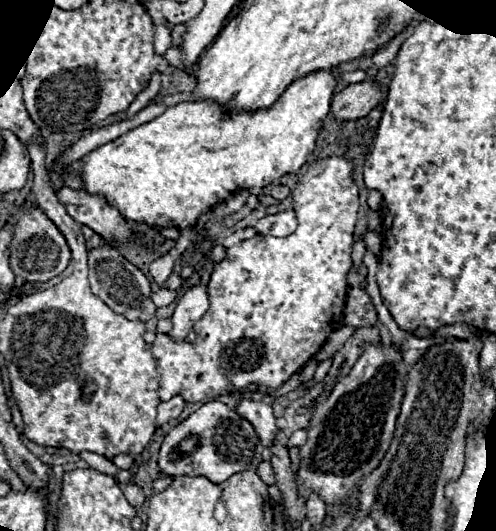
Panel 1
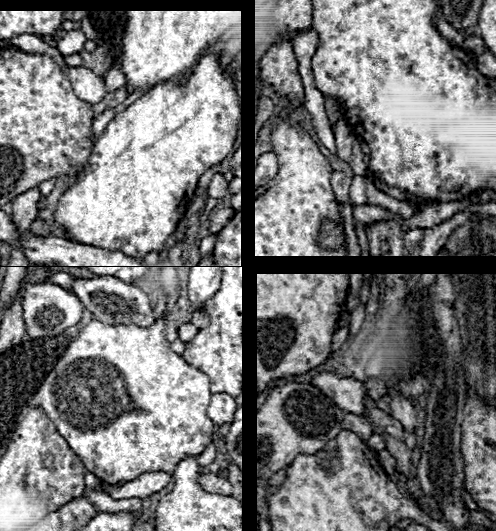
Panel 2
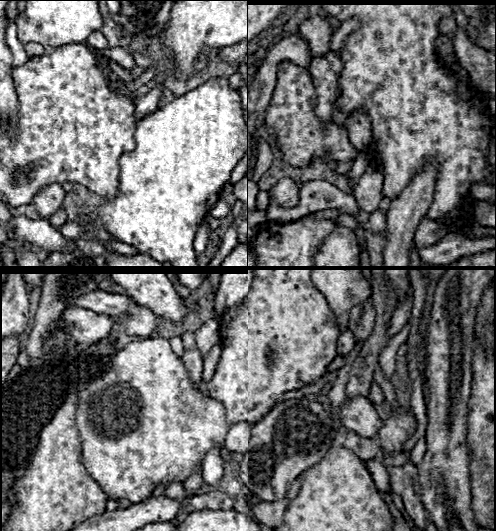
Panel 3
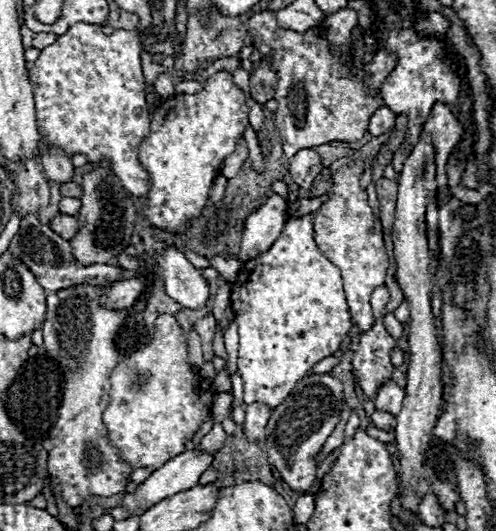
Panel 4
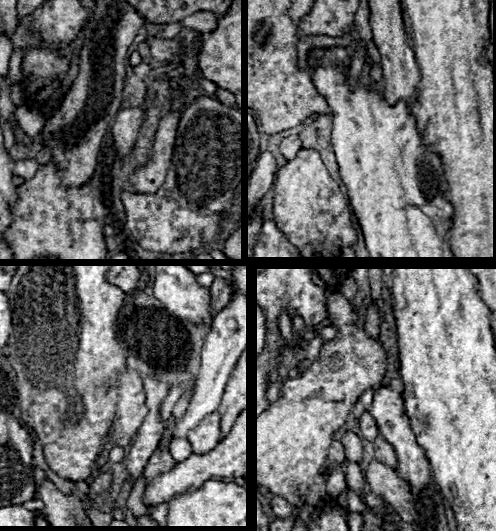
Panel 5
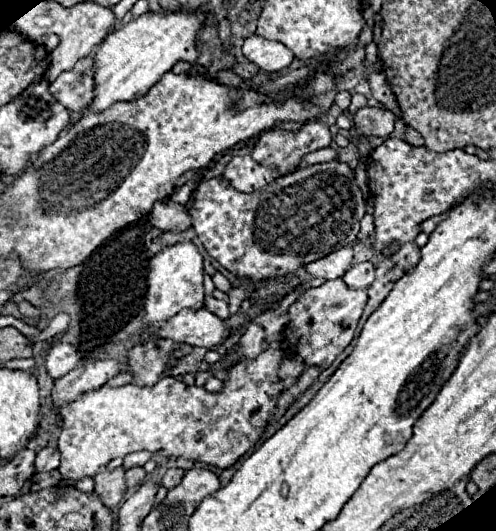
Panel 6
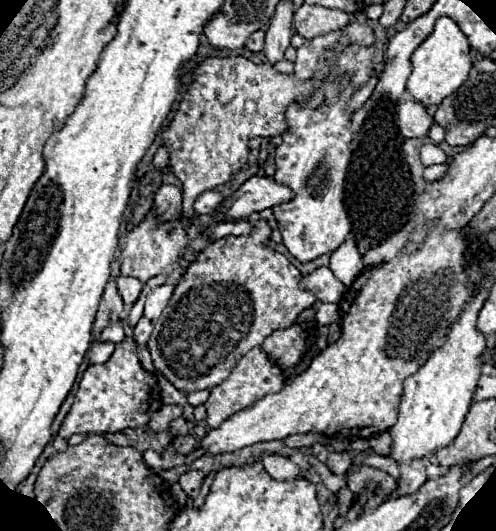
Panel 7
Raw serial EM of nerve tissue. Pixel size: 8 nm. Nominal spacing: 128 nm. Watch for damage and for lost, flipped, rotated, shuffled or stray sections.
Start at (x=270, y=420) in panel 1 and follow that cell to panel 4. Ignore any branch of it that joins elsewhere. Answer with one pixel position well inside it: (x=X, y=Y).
(x=390, y=396)

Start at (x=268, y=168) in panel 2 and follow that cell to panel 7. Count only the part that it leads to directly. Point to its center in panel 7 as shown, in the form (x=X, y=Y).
(x=129, y=287)

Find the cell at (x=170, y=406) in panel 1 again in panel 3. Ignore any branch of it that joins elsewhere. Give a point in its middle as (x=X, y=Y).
(x=241, y=438)

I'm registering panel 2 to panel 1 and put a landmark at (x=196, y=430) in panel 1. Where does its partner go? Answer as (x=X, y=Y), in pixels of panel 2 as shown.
(x=273, y=413)

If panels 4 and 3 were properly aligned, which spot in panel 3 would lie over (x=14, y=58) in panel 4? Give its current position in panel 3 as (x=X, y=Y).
(x=7, y=71)

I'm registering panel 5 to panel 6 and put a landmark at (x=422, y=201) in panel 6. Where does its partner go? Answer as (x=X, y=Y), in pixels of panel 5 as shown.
(x=270, y=51)

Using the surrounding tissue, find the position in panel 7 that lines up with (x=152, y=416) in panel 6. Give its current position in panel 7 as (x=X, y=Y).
(x=296, y=93)

